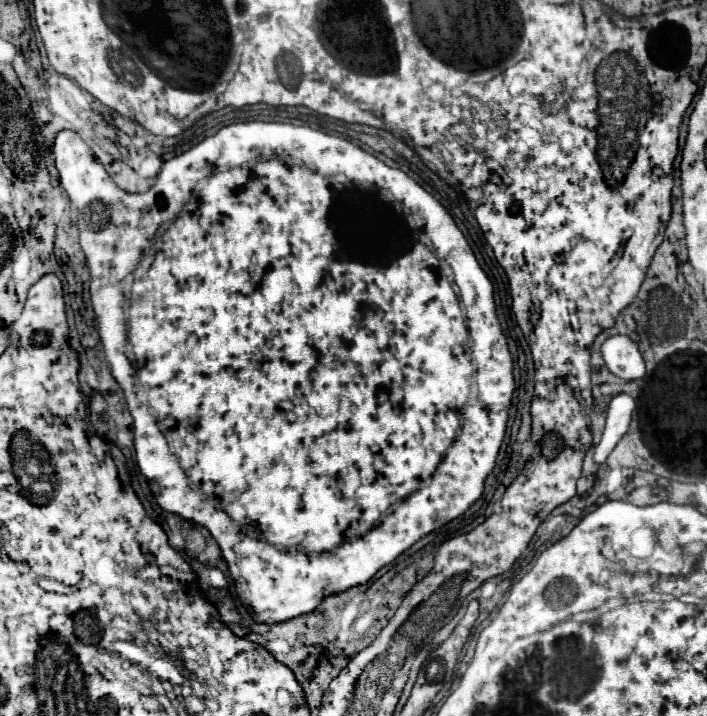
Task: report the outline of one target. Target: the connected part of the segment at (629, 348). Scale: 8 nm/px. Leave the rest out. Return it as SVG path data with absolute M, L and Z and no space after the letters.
M615 334L601 344L605 366L623 380L639 380L645 376L645 362L637 344L625 336Z

